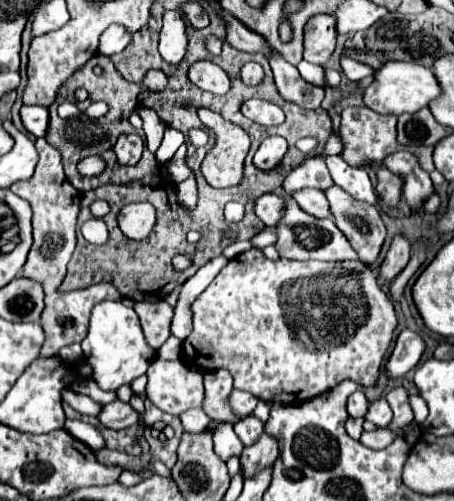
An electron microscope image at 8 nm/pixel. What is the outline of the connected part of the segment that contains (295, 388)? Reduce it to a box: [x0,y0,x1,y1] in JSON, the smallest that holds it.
[182,184,396,404]

